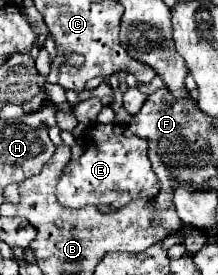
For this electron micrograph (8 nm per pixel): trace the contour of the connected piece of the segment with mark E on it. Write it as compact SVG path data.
M114 123L92 125L88 129L84 137L84 153L80 155L80 159L70 161L66 165L56 185L58 203L70 209L78 209L84 205L102 205L102 203L122 207L134 197L154 199L158 191L160 183L152 173L146 141L130 133L126 125L122 125L122 129L114 129Z

